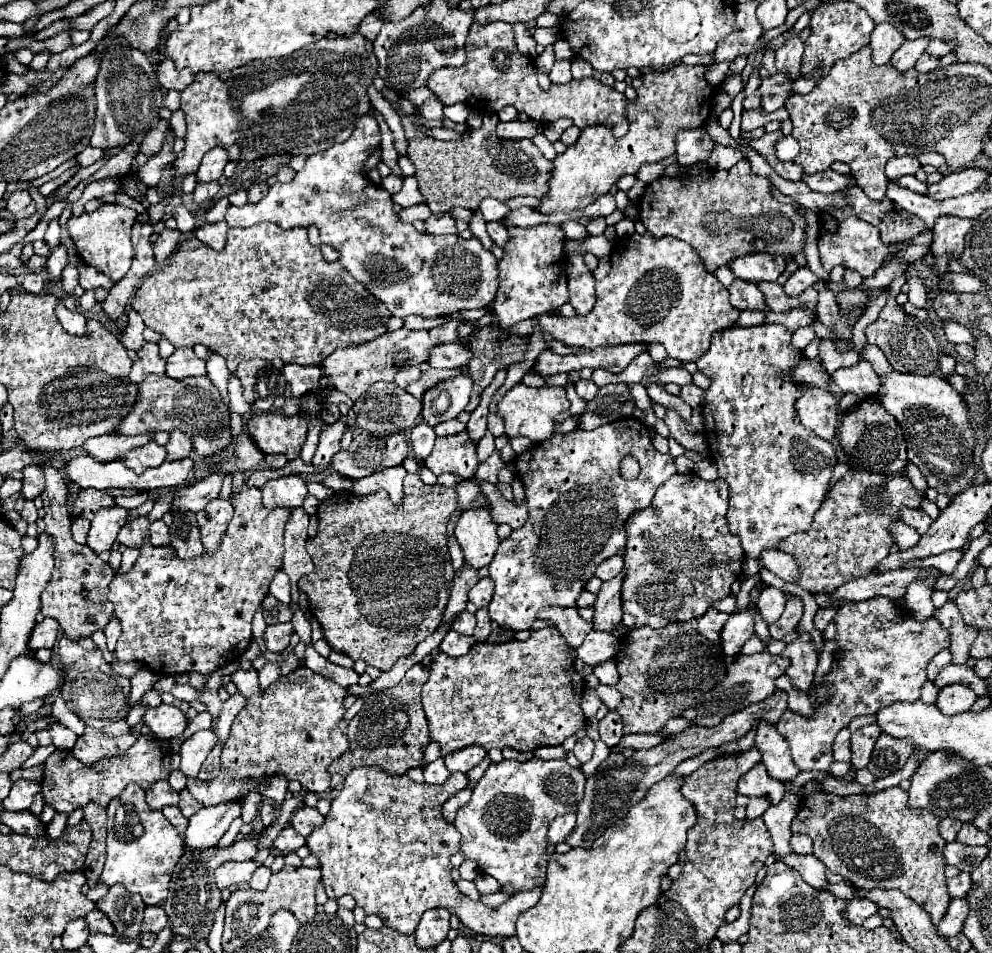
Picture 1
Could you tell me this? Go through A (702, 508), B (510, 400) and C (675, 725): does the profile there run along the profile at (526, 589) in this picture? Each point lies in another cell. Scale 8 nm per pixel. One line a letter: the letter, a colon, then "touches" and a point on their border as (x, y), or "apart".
A: touches (648, 505)
B: touches (543, 440)
C: apart

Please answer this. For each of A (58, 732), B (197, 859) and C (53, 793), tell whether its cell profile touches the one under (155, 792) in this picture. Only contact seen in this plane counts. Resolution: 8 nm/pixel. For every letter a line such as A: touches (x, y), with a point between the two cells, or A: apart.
A: apart
B: apart
C: touches (155, 780)

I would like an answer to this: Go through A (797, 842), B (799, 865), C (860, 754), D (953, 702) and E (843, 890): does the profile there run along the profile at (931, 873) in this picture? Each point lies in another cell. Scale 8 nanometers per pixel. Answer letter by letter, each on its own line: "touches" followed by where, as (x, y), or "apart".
A: touches (809, 837)
B: touches (819, 861)
C: apart
D: apart
E: touches (849, 882)

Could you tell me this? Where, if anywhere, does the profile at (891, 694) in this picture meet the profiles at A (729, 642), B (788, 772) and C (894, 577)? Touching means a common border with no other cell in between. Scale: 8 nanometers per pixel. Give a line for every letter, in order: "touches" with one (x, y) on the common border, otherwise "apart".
A: apart
B: touches (788, 746)
C: touches (869, 599)

